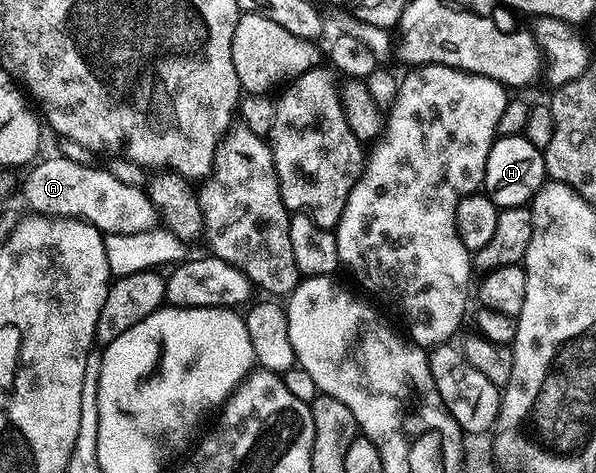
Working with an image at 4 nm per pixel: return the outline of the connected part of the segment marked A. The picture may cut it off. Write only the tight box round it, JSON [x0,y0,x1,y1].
[22,157,159,235]

